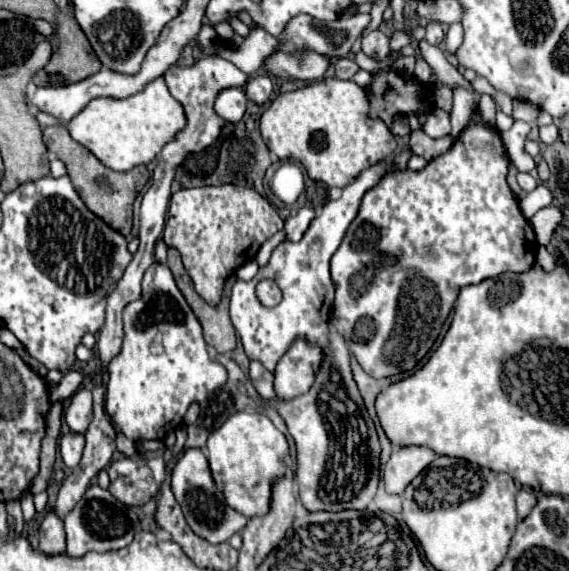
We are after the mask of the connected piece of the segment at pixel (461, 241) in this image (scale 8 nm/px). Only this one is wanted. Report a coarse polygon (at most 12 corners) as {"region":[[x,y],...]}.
{"region":[[499,131],[387,173],[331,259],[331,325],[413,369],[461,287],[533,267]]}

